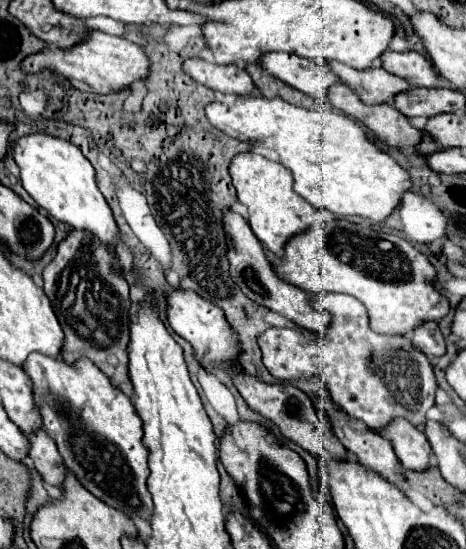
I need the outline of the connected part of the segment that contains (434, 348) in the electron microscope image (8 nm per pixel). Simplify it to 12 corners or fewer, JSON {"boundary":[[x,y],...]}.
{"boundary":[[436,322],[420,324],[412,344],[442,356],[446,342]]}

